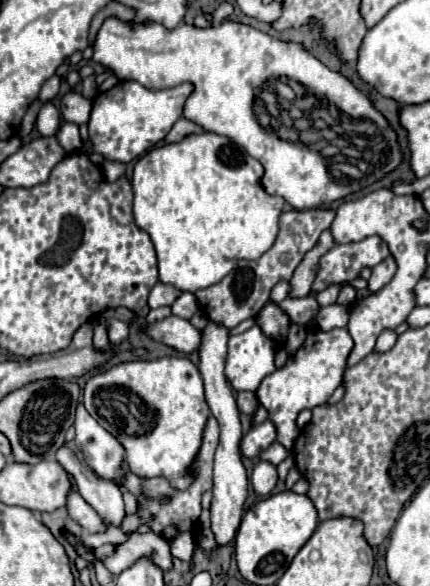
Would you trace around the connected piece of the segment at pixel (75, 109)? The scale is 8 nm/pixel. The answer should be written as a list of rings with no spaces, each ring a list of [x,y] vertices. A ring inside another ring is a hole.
[[[67,92],[61,98],[61,116],[65,122],[75,122],[75,124],[87,124],[91,114],[91,100],[87,100],[79,92]]]

